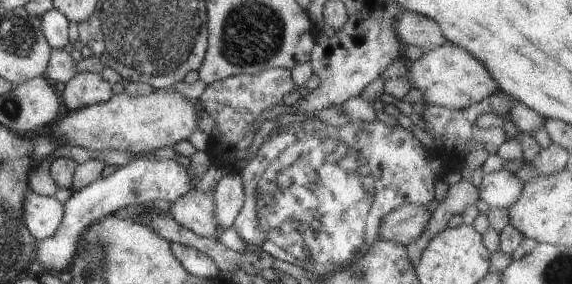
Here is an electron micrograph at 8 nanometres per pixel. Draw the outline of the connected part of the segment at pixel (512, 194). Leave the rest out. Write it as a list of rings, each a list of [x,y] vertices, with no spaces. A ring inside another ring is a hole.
[[[506,170],[497,173],[484,173],[479,185],[479,199],[491,208],[511,208],[520,197],[522,185],[515,176]]]

